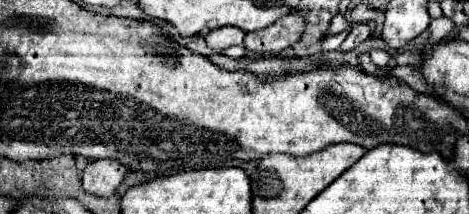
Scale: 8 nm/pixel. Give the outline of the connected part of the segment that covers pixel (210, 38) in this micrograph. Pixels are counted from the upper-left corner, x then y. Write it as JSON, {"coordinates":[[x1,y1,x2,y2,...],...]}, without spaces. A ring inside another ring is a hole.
{"coordinates":[[224,26,224,28,218,28,218,30,208,32,206,42,208,42,208,46,214,52,222,52,222,48,226,48,226,46,242,44,244,42,244,36,246,36,244,30,238,30,236,26]]}

